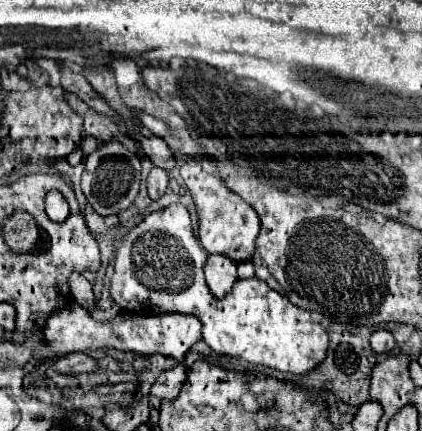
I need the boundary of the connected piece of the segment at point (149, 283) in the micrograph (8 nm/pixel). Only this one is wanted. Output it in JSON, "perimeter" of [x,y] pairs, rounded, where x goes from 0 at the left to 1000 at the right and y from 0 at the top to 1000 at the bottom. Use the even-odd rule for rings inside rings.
{"perimeter":[[[419,471],[353,494],[310,536],[268,555],[268,582],[273,582],[273,615],[263,638],[263,694],[287,712],[287,722],[306,722],[325,731],[377,731],[377,726],[462,731],[481,754],[476,763],[481,791],[509,819],[571,828],[600,847],[642,852],[671,865],[727,870],[770,838],[780,805],[780,782],[770,763],[737,740],[732,722],[699,712],[680,689],[637,671],[628,652],[614,652],[604,643],[562,647],[550,675],[543,675],[528,694],[500,684],[481,643],[481,615],[495,587],[486,587],[481,573],[472,573],[472,559],[453,527],[448,490],[434,476]]]}

